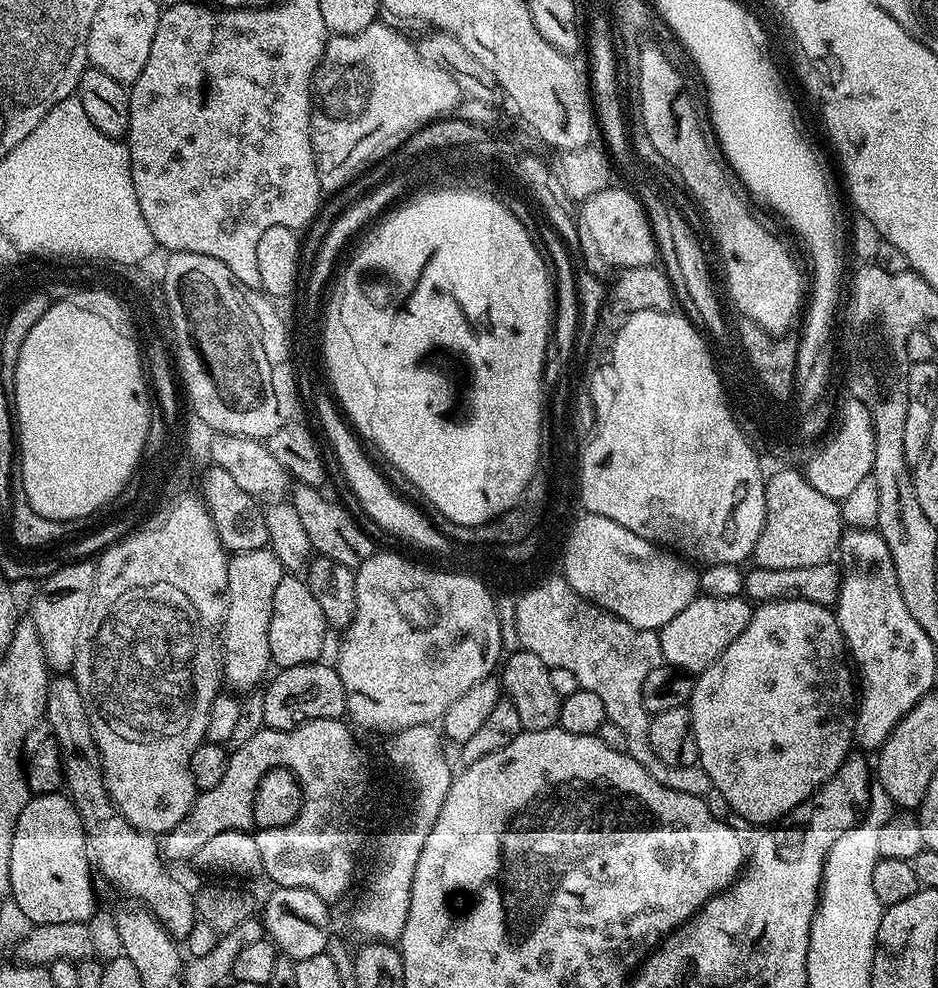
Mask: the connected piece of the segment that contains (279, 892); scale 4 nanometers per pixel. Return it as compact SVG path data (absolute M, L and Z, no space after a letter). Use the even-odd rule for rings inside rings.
M279 886L271 890L273 892L269 894L262 913L267 939L271 940L283 955L294 961L325 955L334 936L332 916L328 913L329 901L314 894L314 890Z

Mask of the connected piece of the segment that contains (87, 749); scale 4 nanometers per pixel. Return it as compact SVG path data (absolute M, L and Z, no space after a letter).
M56 674L49 679L46 698L44 699L44 715L46 725L51 737L60 748L60 766L64 770L63 787L66 795L78 810L80 821L84 827L84 837L86 838L86 850L88 859L94 865L95 871L100 872L116 888L121 888L128 896L133 896L133 901L142 902L143 907L155 916L173 938L186 938L190 934L192 927L196 925L196 901L193 893L187 892L174 877L168 873L169 865L166 863L161 845L157 837L150 832L140 832L127 820L116 808L116 804L110 798L108 787L104 781L104 767L100 751L96 745L96 735L92 729L92 723L86 710L86 702L82 698L82 690L78 690L76 677L72 674Z

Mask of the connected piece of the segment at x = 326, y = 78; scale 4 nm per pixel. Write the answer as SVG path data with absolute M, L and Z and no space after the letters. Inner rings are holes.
M377 22L366 26L357 36L329 35L320 65L312 81L312 117L310 118L310 138L316 159L316 173L321 193L347 189L353 180L359 179L369 169L387 161L414 133L425 125L447 117L462 101L458 82L422 62L415 43L407 40L400 32L395 32L388 24Z

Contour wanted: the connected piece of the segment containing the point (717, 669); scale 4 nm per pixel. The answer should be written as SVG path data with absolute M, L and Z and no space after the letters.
M765 600L757 603L752 610L750 626L726 646L726 650L710 667L704 669L695 677L692 685L692 698L690 701L690 711L692 713L692 729L694 738L698 746L699 767L704 773L722 790L722 798L726 798L729 809L735 815L746 818L749 825L771 826L790 815L798 805L804 800L809 800L819 788L842 766L842 762L847 760L850 749L853 747L856 712L854 705L858 696L854 691L854 672L850 667L849 657L846 655L846 645L844 635L836 621L836 614L832 608L824 608L814 602L805 600Z

